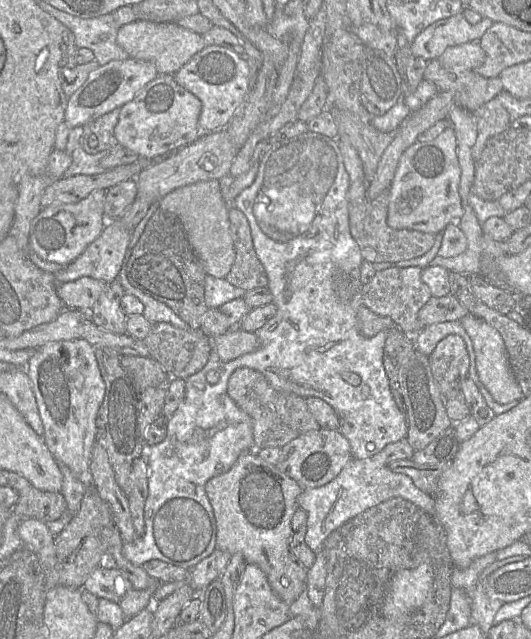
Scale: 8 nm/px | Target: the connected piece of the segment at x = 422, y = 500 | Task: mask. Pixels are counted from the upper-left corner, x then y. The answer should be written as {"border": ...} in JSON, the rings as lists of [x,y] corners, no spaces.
{"border":[[[352,458],[335,479],[321,487],[303,489],[298,496],[298,507],[307,513],[305,543],[317,552],[322,549],[329,535],[342,525],[368,509],[396,497],[412,502],[435,518],[435,496],[417,488],[409,476],[395,473],[388,466],[377,464],[371,458]]]}

